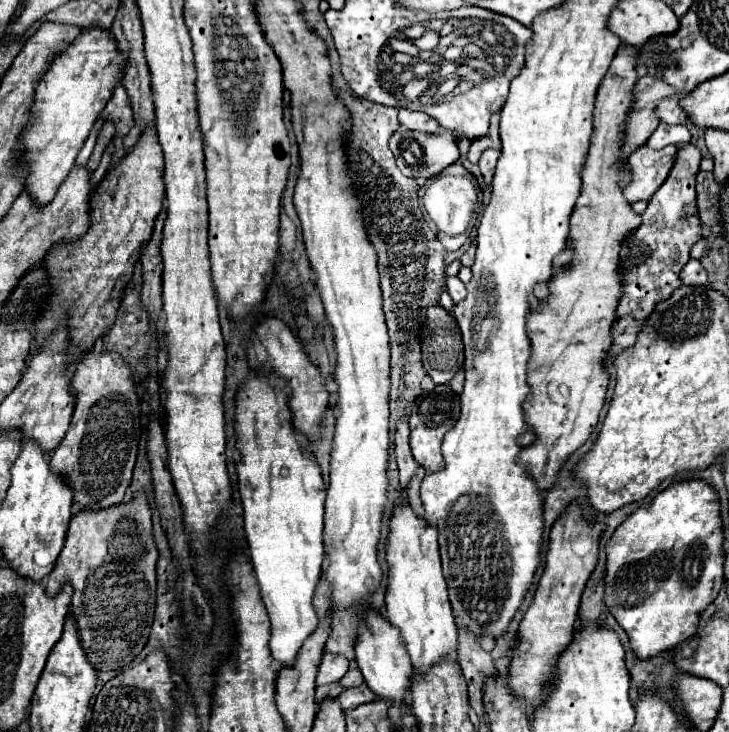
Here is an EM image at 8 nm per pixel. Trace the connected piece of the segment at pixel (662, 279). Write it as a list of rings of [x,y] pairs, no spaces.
[[[682,146],[676,154],[674,166],[666,182],[648,200],[648,208],[642,214],[642,224],[632,230],[620,248],[618,274],[622,280],[622,296],[618,300],[616,316],[632,316],[634,320],[646,320],[658,302],[668,298],[672,290],[680,288],[680,270],[690,260],[690,248],[700,240],[700,220],[696,214],[696,174],[700,170],[702,152],[698,146]]]

